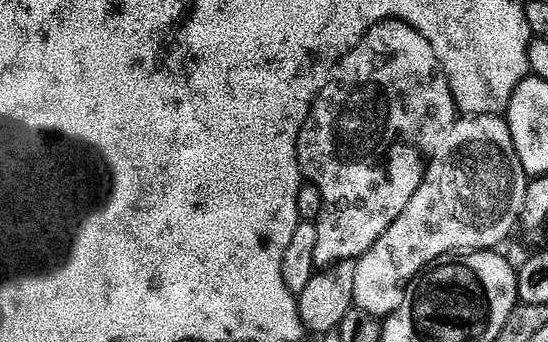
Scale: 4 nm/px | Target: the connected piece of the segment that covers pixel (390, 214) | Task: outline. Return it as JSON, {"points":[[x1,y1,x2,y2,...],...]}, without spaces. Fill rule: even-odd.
{"points":[[380,21,377,25,372,25,361,38,360,43,334,65,329,80,321,88,320,95,309,109,309,118,305,120,297,140,297,158,301,164,301,176,308,184,316,187,319,198,319,216,315,222,318,239,315,243,314,255,314,263,317,267,328,267,337,264,338,261,357,261,380,239,383,231,387,231,387,227,391,227,391,223,395,223,395,219,399,219,399,215,407,211,407,203,411,203,415,191,421,186,421,180,425,178,429,158,442,147,442,141,458,119,459,110,449,86,449,78,445,76,439,59,435,59,435,51,431,51,431,43,427,43,427,39,423,39,423,35,415,31,415,27,402,21]]}

